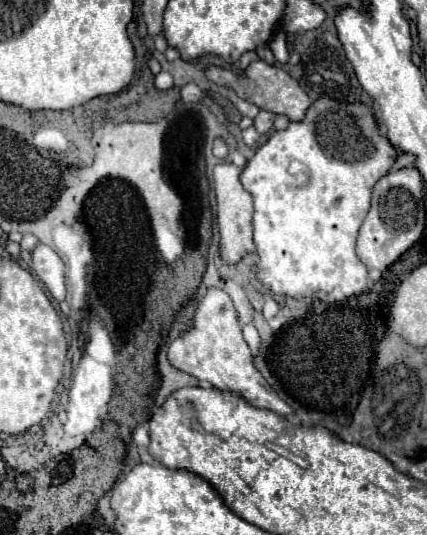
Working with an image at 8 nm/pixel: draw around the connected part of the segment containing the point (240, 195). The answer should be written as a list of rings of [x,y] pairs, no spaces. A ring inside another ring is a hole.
[[[218,164],[214,168],[214,192],[218,200],[218,220],[228,220],[220,226],[220,254],[226,264],[238,262],[254,250],[252,242],[252,196],[240,184],[240,168],[234,164]]]

